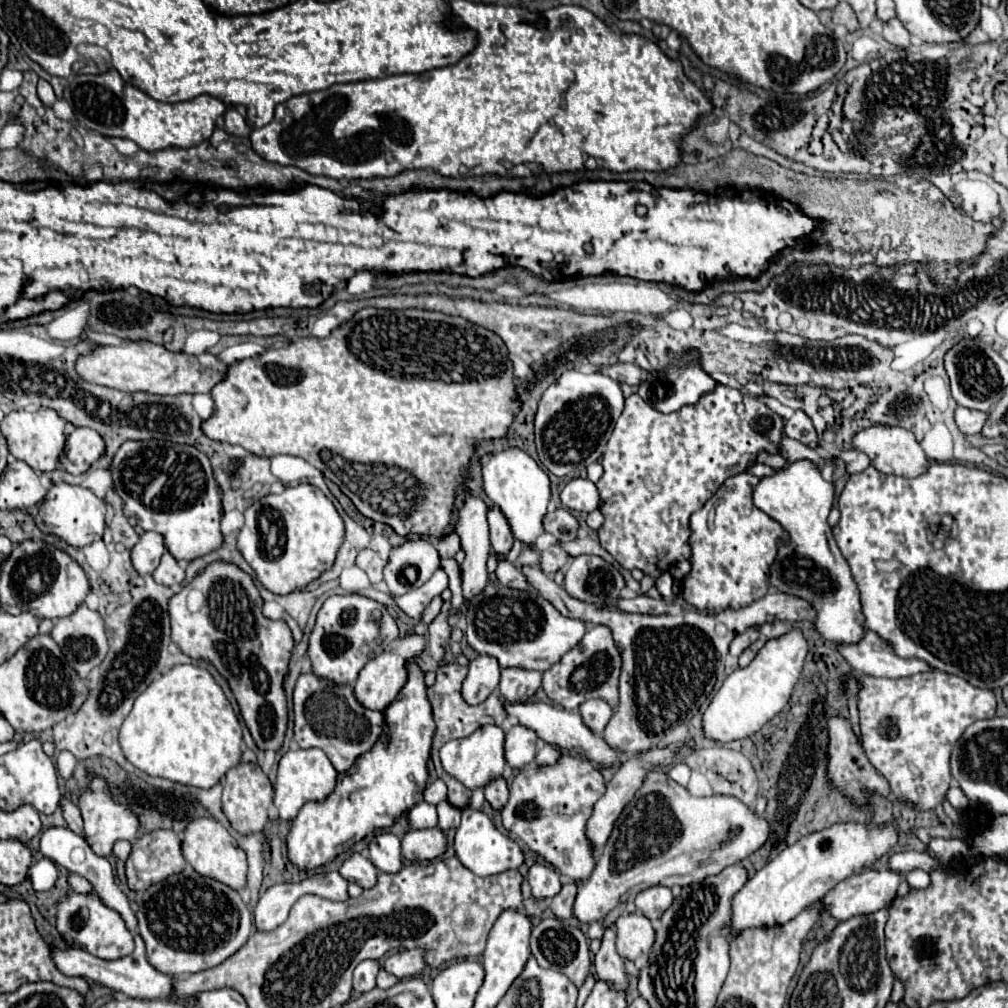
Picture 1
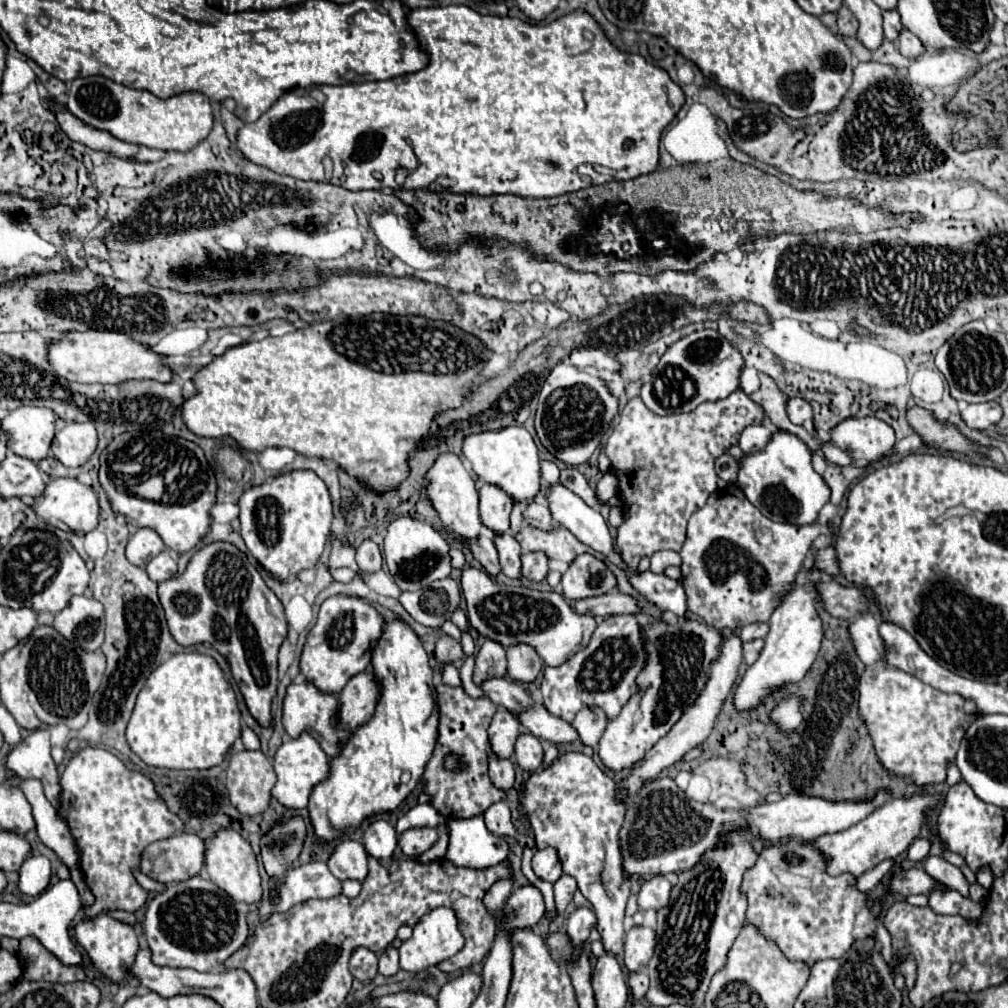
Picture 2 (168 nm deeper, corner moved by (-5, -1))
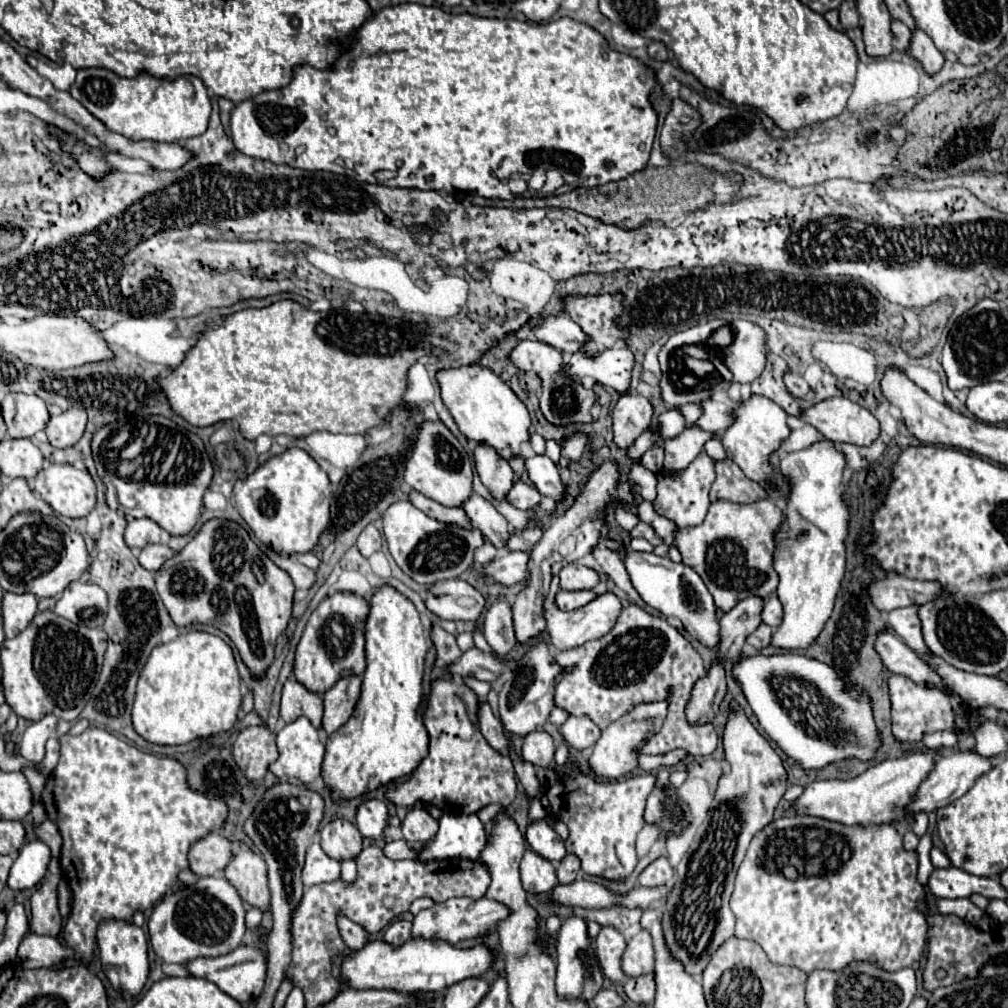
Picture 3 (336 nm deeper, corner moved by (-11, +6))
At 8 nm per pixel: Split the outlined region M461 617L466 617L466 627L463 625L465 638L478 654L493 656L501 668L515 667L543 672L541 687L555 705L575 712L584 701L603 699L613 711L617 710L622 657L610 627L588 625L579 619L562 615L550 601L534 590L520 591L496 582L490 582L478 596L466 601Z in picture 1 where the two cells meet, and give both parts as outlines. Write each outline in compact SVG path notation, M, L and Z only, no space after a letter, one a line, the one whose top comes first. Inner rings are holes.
M490 582L478 596L466 601L461 617L466 617L466 627L463 625L465 638L478 654L493 656L501 668L515 667L541 672L550 669L566 652L578 645L588 628L588 624L584 621L559 613L550 601L538 595L536 591L511 589L496 582Z
M588 625L584 638L563 655L558 663L543 672L541 687L555 705L575 712L581 703L589 699L603 699L613 711L619 704L619 677L622 657L615 645L610 627Z

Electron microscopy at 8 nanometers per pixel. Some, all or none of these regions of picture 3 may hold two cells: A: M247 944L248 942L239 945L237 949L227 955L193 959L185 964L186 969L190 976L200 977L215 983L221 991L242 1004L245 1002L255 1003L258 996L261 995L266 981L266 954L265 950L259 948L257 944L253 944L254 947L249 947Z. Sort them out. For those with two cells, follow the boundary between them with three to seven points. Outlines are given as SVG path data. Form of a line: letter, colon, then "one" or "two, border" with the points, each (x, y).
A: one

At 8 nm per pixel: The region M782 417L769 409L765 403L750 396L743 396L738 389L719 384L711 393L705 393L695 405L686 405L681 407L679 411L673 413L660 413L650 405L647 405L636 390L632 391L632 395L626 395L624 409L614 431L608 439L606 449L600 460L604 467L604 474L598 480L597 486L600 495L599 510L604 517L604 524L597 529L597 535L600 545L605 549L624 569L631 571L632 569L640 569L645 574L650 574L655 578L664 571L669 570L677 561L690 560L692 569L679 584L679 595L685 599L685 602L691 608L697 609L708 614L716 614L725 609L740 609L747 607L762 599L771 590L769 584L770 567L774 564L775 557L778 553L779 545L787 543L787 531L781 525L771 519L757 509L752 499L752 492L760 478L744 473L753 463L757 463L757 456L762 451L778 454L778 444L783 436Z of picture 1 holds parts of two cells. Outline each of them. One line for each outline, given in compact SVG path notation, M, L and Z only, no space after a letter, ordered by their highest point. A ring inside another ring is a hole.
M721 384L711 393L705 393L695 405L686 405L667 414L647 405L636 390L630 397L626 395L624 409L600 460L604 474L595 484L600 495L599 510L605 520L596 531L600 545L624 569L640 569L655 578L677 561L689 560L690 516L702 509L726 479L757 463L760 452L778 454L778 444L783 436L782 420L760 400L743 396L738 389Z
M740 473L726 479L702 509L692 513L690 565L692 569L679 584L679 595L691 608L708 614L740 609L762 599L771 590L770 567L779 545L787 543L787 531L757 509L752 492L760 478Z

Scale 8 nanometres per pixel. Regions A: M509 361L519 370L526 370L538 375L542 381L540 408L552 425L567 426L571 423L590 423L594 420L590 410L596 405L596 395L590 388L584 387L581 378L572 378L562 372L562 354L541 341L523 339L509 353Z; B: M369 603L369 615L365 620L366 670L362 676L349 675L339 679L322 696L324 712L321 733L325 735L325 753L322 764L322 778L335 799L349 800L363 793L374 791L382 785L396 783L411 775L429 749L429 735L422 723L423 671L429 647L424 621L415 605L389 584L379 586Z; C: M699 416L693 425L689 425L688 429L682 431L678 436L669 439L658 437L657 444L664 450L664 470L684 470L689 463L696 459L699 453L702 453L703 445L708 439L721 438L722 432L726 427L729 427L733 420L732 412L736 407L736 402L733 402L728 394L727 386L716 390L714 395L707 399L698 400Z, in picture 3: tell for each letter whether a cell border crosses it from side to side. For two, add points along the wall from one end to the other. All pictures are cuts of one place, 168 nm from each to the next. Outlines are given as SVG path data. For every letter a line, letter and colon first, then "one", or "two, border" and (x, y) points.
A: one
B: two, border (362, 676), (360, 693), (357, 696), (352, 712), (340, 726), (325, 737)
C: two, border (692, 425), (708, 432), (721, 432)

